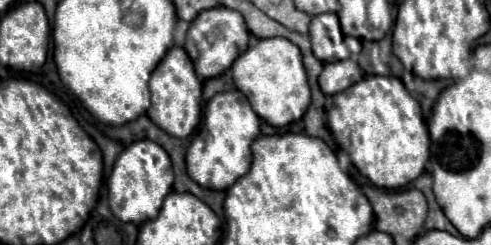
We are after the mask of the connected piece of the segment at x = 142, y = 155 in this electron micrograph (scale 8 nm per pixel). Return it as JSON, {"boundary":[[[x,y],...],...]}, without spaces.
{"boundary":[[[144,139],[126,147],[114,163],[112,175],[108,179],[108,203],[114,211],[114,217],[124,223],[144,223],[158,215],[162,199],[172,191],[174,171],[168,153],[154,141]]]}

